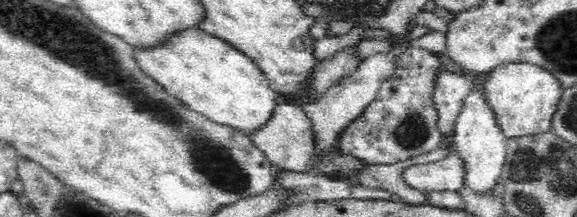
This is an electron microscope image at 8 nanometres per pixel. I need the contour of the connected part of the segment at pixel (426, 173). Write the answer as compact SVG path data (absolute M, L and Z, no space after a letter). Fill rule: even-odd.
M456 152L436 162L411 164L403 172L403 181L415 190L436 190L437 192L458 192L464 187L465 163Z

